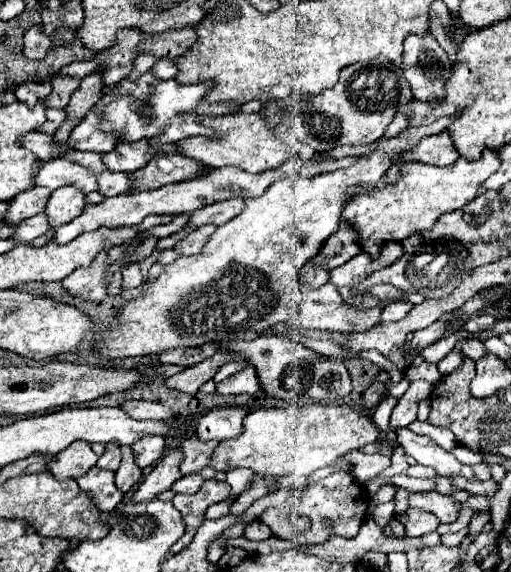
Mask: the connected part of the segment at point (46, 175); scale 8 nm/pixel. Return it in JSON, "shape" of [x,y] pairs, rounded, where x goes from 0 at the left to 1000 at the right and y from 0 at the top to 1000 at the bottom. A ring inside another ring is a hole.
{"shape":[[[125,278],[90,281],[82,288],[82,299],[70,302],[67,316],[70,316],[70,323],[94,327],[98,334],[125,327],[125,323],[141,323],[160,337],[188,334],[188,313],[180,309],[180,302],[172,302],[172,295],[164,295],[157,288],[141,288],[137,281],[125,281]]]}

